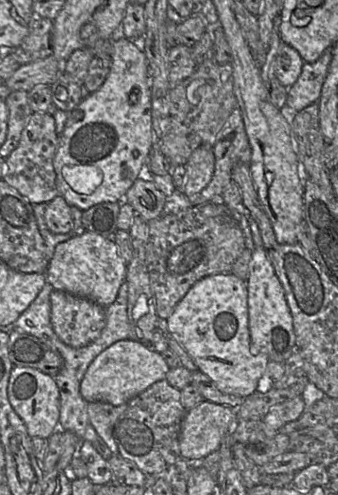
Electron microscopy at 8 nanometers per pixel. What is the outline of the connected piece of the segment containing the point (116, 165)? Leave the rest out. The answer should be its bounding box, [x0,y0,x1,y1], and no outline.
[54,36,155,211]

